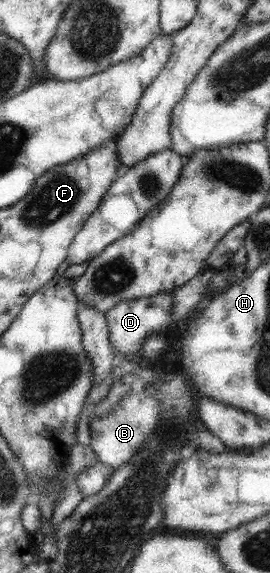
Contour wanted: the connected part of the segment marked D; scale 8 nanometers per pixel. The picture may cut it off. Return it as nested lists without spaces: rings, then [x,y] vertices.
[[[160,292],[148,297],[130,299],[117,303],[106,313],[109,342],[117,360],[139,359],[139,351],[143,348],[146,338],[152,334],[167,333],[175,325],[171,316],[173,295],[170,292]]]

